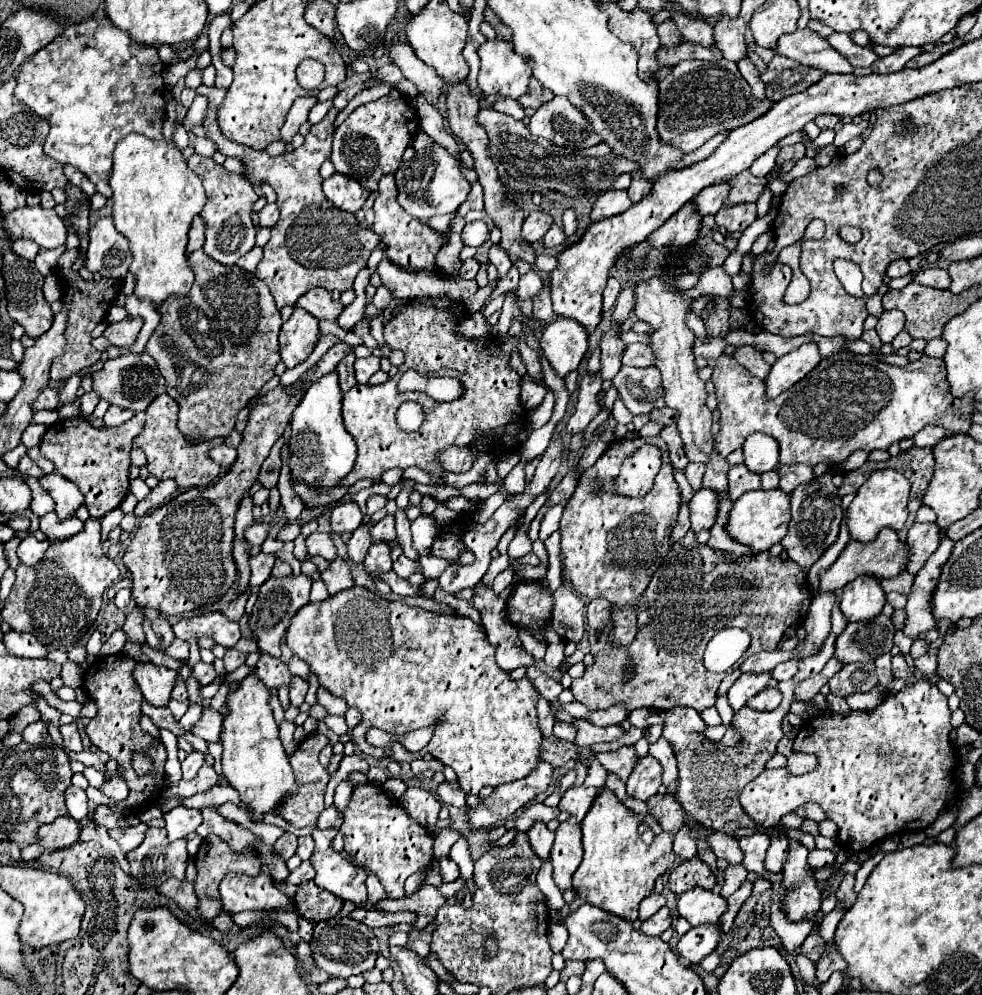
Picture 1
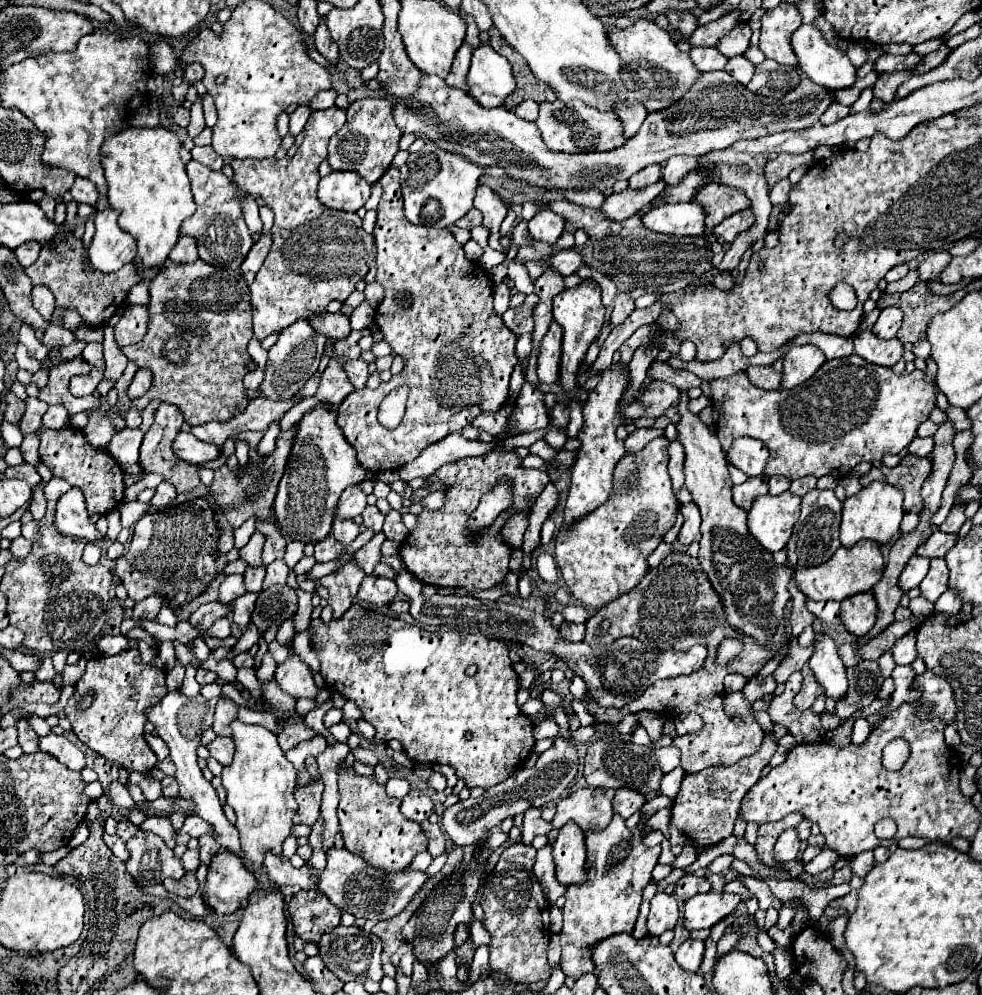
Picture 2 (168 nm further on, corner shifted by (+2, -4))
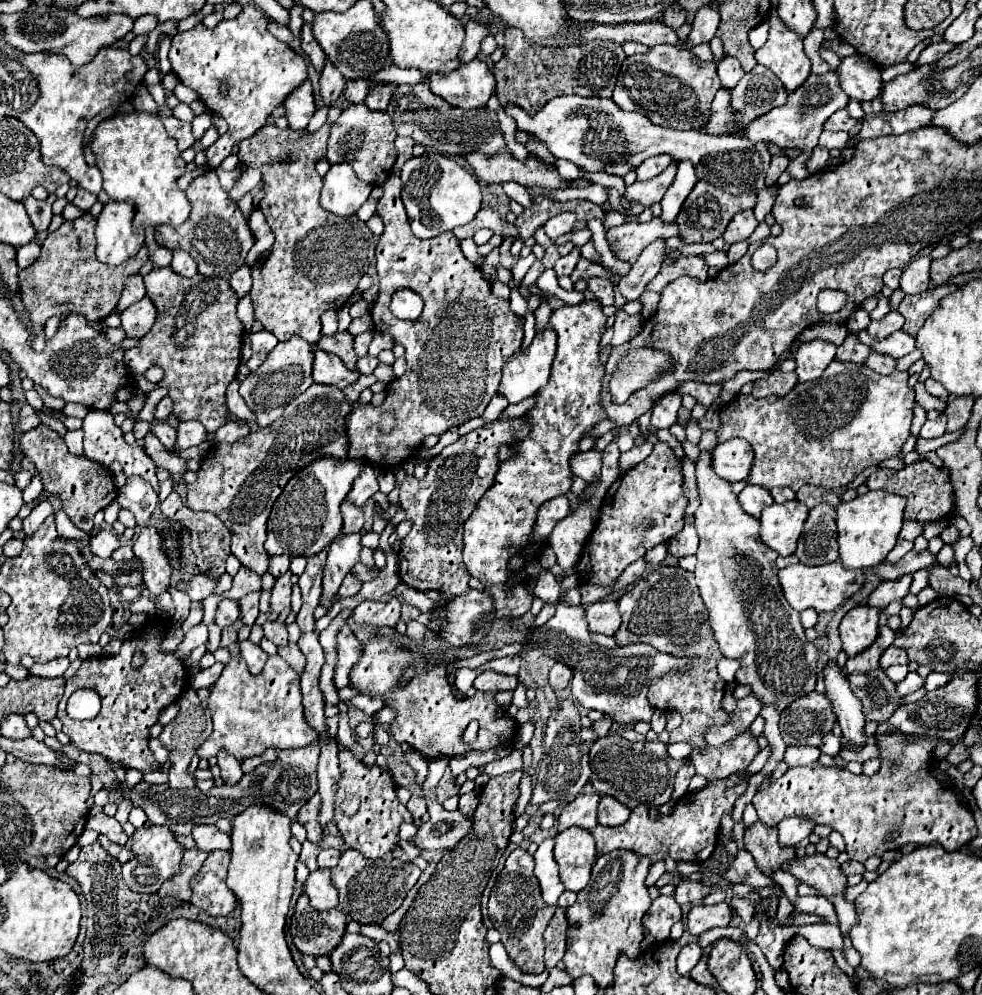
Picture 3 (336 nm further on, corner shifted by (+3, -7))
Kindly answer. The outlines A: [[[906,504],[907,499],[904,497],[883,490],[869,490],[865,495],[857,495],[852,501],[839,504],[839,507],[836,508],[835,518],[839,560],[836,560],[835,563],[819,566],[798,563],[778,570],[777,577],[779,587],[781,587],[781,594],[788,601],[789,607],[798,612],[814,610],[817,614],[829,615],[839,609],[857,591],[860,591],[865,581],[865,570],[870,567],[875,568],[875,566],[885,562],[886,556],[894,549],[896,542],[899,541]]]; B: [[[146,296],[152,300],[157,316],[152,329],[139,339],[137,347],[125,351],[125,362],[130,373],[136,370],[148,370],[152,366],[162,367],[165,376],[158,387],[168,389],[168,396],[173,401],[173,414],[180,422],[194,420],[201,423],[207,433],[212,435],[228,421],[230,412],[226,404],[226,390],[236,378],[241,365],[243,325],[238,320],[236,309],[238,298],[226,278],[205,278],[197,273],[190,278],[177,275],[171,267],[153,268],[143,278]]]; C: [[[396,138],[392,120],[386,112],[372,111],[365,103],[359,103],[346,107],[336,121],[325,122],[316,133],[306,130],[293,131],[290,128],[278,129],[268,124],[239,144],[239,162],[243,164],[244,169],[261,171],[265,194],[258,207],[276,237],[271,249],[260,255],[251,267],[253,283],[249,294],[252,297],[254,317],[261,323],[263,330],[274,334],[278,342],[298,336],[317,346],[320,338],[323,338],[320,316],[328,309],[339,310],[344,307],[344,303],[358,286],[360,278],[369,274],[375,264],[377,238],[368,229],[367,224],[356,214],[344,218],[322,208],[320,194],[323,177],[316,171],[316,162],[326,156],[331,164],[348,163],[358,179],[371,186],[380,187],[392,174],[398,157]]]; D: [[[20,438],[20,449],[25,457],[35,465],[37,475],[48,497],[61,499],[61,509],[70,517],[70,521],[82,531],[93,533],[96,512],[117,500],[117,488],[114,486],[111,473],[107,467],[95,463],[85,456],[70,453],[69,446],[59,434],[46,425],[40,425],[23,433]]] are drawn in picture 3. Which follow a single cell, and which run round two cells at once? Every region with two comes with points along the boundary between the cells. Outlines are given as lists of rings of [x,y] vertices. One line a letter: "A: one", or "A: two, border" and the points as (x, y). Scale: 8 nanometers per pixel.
A: two, border (839, 559), (839, 562), (845, 568), (864, 570)
B: one
C: two, border (331, 123), (327, 139), (325, 155)
D: one

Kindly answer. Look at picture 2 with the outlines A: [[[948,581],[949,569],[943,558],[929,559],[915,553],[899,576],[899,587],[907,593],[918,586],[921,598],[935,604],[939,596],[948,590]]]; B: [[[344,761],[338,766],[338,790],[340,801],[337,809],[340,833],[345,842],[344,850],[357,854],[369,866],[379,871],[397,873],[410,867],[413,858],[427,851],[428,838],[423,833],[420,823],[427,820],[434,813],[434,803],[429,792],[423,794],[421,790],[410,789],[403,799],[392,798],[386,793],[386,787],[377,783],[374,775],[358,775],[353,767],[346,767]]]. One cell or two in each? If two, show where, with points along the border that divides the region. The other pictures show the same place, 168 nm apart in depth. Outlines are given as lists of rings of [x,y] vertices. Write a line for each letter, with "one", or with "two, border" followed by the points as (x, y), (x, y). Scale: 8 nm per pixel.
A: two, border (930, 559), (928, 570), (918, 585)
B: two, border (402, 799), (399, 804), (399, 810), (407, 818), (419, 823)

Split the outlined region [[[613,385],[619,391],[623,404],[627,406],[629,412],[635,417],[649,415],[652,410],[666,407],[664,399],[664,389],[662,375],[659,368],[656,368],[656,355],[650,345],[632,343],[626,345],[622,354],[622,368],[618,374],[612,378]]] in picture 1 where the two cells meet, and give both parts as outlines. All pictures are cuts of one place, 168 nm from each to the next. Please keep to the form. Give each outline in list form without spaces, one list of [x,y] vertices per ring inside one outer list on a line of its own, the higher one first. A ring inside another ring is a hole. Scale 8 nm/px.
[[[643,343],[628,344],[622,354],[622,365],[635,368],[656,366],[656,355],[650,345]]]
[[[622,365],[612,381],[623,404],[635,417],[666,407],[662,375],[656,366],[635,368]]]

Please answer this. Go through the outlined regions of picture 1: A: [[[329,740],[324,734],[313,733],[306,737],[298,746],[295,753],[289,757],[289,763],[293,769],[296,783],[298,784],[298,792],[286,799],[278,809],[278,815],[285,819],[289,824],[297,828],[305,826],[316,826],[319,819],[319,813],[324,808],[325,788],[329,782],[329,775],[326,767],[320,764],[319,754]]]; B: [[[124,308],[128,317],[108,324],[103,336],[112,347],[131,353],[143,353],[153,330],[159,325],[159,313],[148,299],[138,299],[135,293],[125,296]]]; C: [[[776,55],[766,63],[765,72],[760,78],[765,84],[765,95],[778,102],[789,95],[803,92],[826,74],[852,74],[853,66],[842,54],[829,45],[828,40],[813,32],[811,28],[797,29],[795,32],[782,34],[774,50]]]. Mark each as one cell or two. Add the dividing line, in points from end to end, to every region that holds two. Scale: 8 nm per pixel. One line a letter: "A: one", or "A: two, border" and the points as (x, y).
A: one
B: two, border (128, 317), (138, 316), (143, 321), (136, 338), (128, 350)
C: two, border (776, 54), (779, 53), (790, 57), (803, 65), (818, 68), (824, 72)

